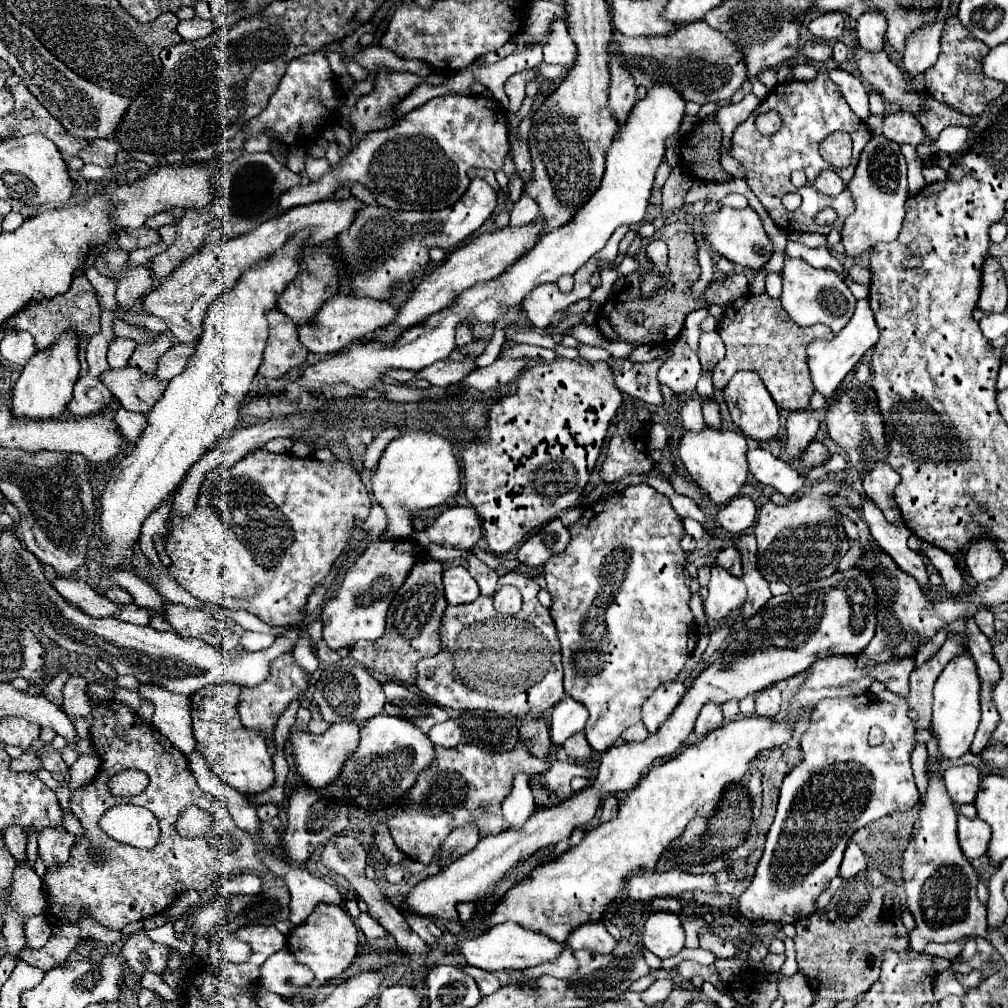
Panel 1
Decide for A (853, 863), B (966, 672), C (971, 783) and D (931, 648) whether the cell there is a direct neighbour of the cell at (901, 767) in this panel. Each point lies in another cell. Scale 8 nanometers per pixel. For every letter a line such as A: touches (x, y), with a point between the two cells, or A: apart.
A: touches (843, 856)
B: touches (933, 693)
C: apart
D: touches (932, 656)

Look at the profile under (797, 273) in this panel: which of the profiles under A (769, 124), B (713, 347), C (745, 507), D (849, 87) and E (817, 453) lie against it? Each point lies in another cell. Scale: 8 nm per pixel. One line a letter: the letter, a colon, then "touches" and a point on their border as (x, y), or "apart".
A: apart
B: apart
C: apart
D: apart
E: apart

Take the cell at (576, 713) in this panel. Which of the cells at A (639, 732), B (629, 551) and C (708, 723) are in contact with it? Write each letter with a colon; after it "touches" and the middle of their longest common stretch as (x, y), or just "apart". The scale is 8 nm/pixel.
A: apart
B: touches (584, 706)
C: apart

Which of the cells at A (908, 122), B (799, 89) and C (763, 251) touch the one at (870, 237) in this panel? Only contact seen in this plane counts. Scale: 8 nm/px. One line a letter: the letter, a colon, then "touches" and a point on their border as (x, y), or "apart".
A: touches (890, 139)
B: touches (852, 211)
C: apart

